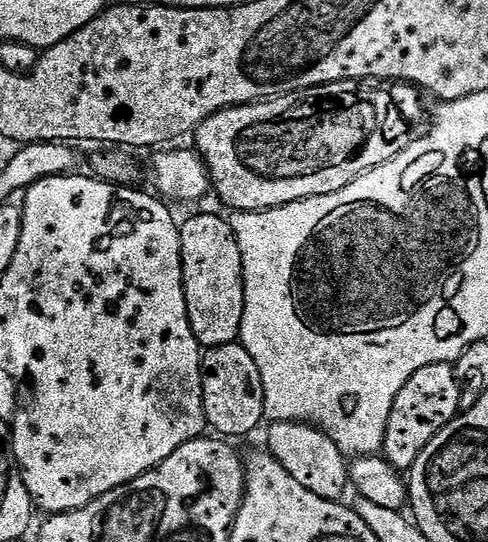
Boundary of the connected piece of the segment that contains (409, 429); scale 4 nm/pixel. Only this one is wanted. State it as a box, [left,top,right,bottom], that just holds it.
[382,363,460,469]

